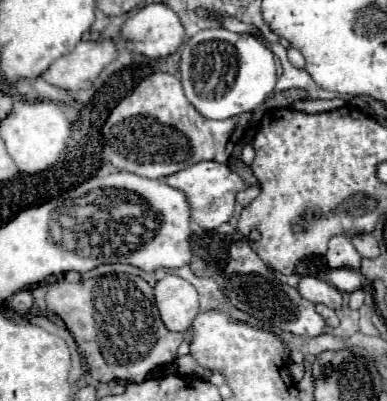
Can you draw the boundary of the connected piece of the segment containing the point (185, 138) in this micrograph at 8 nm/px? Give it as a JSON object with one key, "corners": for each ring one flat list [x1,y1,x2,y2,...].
{"corners":[[155,72,147,76,127,98,109,114,103,126,103,154,119,168,145,178,163,178,203,160,225,164,233,146,243,138,253,112,227,120,209,120,201,116,185,98,181,80,173,74]]}

